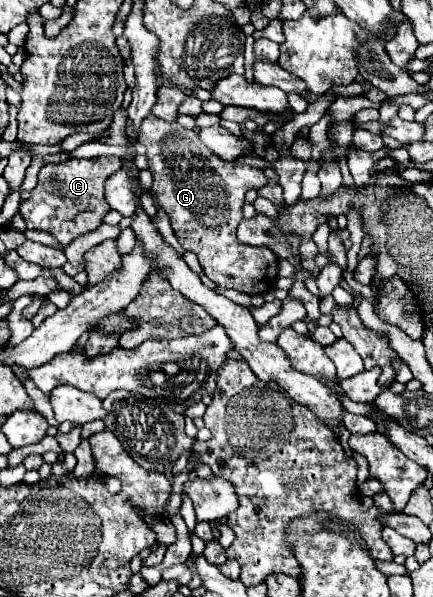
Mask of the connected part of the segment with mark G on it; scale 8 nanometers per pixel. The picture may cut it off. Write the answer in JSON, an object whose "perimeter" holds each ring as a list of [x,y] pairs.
{"perimeter":[[[154,115],[142,121],[138,141],[148,149],[148,163],[154,175],[152,193],[170,217],[178,243],[198,255],[208,279],[212,279],[218,287],[236,289],[246,295],[268,293],[274,289],[274,281],[278,277],[278,257],[274,257],[274,253],[266,247],[242,245],[236,239],[238,223],[244,219],[244,195],[250,189],[266,185],[268,177],[264,171],[214,157],[206,145],[202,145],[196,129],[188,131],[178,123],[168,123]]]}

